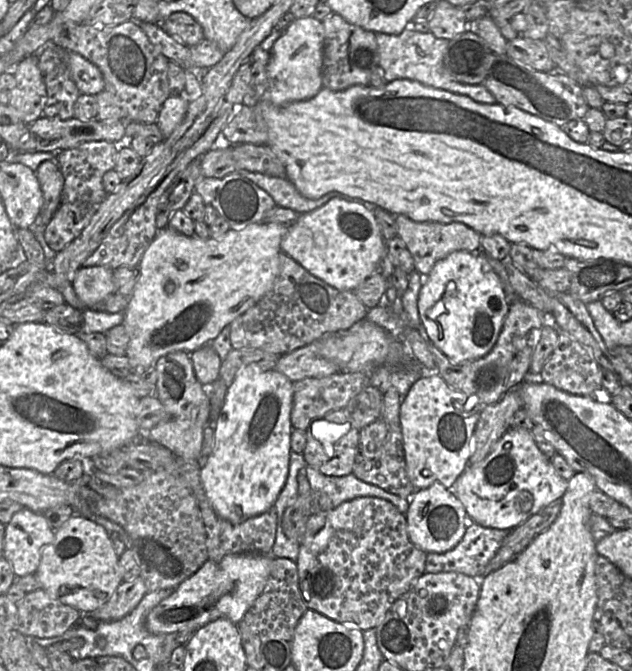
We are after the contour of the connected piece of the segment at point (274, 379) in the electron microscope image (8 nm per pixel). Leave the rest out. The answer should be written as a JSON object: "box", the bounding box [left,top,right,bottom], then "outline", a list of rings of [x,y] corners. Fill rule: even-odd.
{"box":[200,366,293,524],"outline":[[[246,366],[237,372],[233,382],[227,388],[222,409],[215,424],[213,424],[213,430],[214,430],[213,450],[211,454],[207,457],[207,459],[203,460],[200,469],[200,479],[205,491],[205,495],[208,498],[215,512],[223,519],[228,520],[231,523],[238,524],[247,520],[248,518],[264,513],[274,505],[279,493],[281,492],[283,486],[285,485],[288,475],[289,459],[291,454],[290,443],[291,443],[291,432],[292,432],[292,425],[291,425],[292,402],[293,402],[293,382],[290,381],[285,375],[279,373],[274,369],[262,370],[259,367]]]}

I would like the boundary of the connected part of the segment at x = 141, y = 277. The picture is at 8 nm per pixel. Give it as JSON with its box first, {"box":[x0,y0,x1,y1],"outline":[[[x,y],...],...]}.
{"box":[122,223,291,371],"outline":[[[252,223],[242,229],[229,229],[222,238],[217,240],[212,238],[206,240],[200,239],[195,234],[188,237],[168,226],[163,229],[158,229],[154,240],[146,249],[138,264],[138,279],[129,297],[127,308],[124,311],[124,321],[122,325],[129,335],[129,343],[125,356],[128,358],[134,371],[140,371],[140,369],[154,366],[160,357],[169,353],[177,351],[191,353],[206,344],[210,344],[225,326],[230,325],[236,317],[246,312],[262,299],[273,288],[279,275],[280,244],[290,227],[291,226],[284,226],[277,223]]]}

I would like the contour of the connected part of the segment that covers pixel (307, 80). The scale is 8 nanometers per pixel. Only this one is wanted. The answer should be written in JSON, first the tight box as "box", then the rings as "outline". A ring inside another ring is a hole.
{"box":[266,16,324,106],"outline":[[[313,16],[294,18],[272,47],[271,58],[266,66],[268,75],[266,98],[274,105],[281,106],[314,97],[324,87],[323,48],[323,22]]]}

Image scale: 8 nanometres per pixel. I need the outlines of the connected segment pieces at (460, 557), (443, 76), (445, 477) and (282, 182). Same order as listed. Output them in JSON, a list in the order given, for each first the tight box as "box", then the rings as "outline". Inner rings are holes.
[{"box":[425,522,510,579],"outline":[[[470,522],[461,541],[451,550],[444,553],[430,552],[426,554],[425,572],[459,572],[480,579],[485,575],[485,569],[490,560],[501,547],[503,540],[510,531],[487,528]]]},{"box":[375,26,496,104],"outline":[[[412,26],[404,28],[398,35],[375,32],[379,53],[379,66],[384,70],[386,80],[397,79],[418,81],[426,86],[465,95],[482,104],[496,104],[496,98],[482,84],[463,84],[453,80],[444,67],[444,53],[450,40],[437,38],[430,31],[421,33]]]},{"box":[399,372,479,490],"outline":[[[437,372],[425,373],[402,398],[399,421],[406,473],[416,490],[435,482],[451,489],[468,466],[479,414],[467,410],[466,399],[465,394],[451,388]]]},{"box":[237,170,354,214],"outline":[[[237,170],[237,172],[266,191],[272,197],[276,205],[292,209],[299,214],[313,211],[334,197],[341,197],[351,202],[353,202],[354,199],[339,192],[327,193],[319,199],[308,199],[302,196],[293,183],[287,178],[268,176],[258,172],[245,170]]]}]

